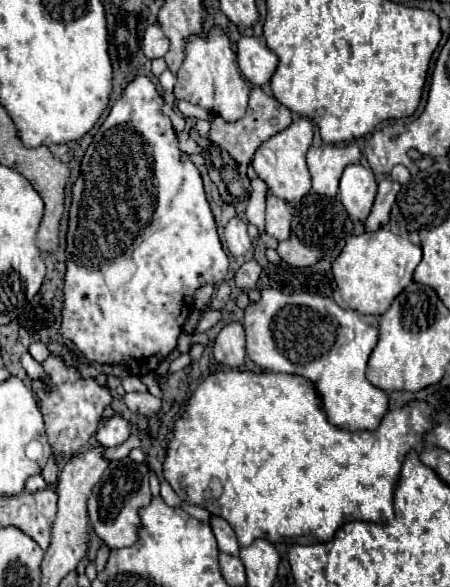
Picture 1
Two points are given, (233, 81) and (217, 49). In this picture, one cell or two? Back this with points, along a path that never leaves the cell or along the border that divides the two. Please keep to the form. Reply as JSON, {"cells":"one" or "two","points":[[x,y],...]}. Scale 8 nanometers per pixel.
{"cells":"one","points":[[225,67]]}

